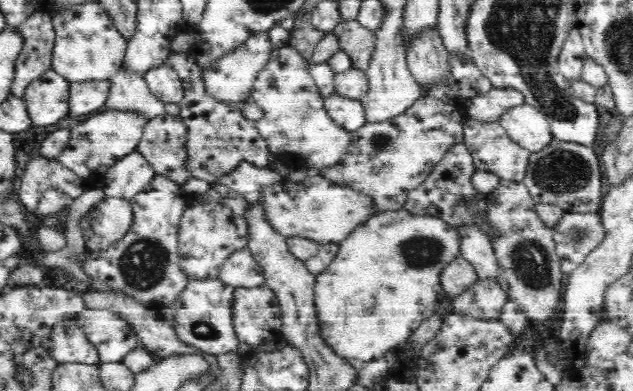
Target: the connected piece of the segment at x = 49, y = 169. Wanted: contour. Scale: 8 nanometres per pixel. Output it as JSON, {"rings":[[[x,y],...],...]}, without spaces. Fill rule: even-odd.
{"rings":[[[38,154],[20,170],[17,194],[19,203],[34,212],[38,202],[48,189],[57,189],[72,200],[82,195],[89,186],[68,167],[53,158]]]}

